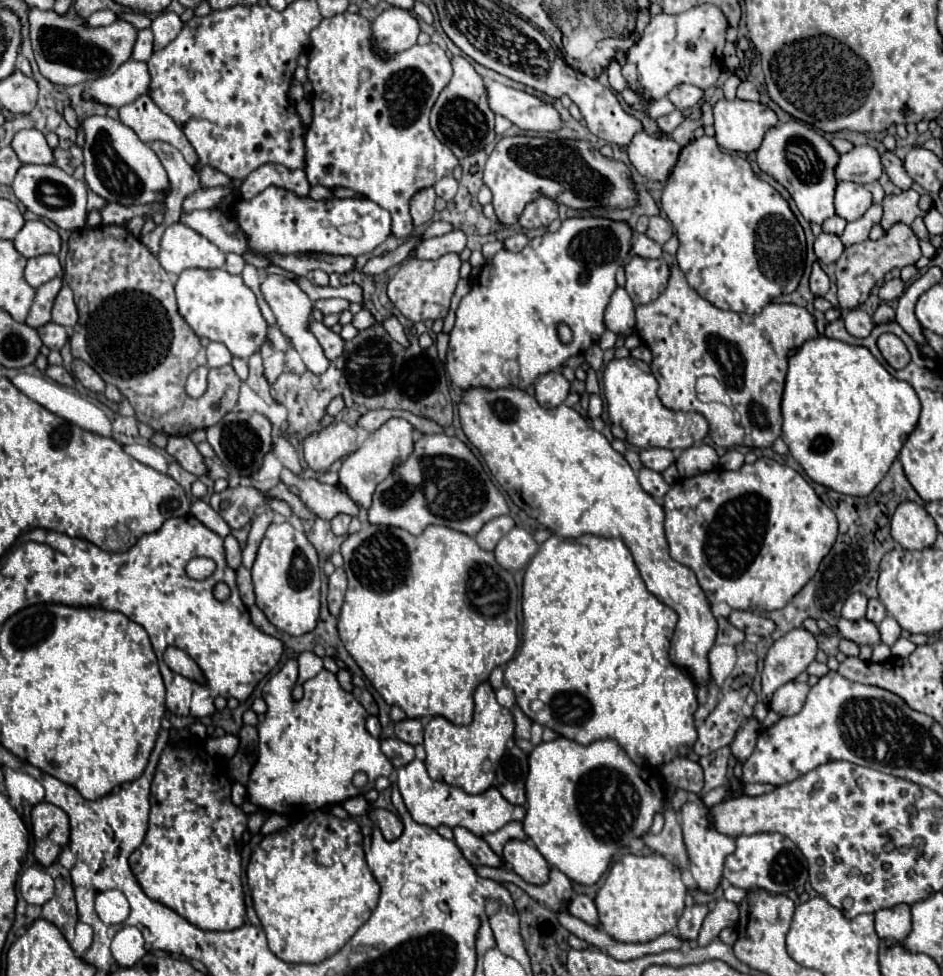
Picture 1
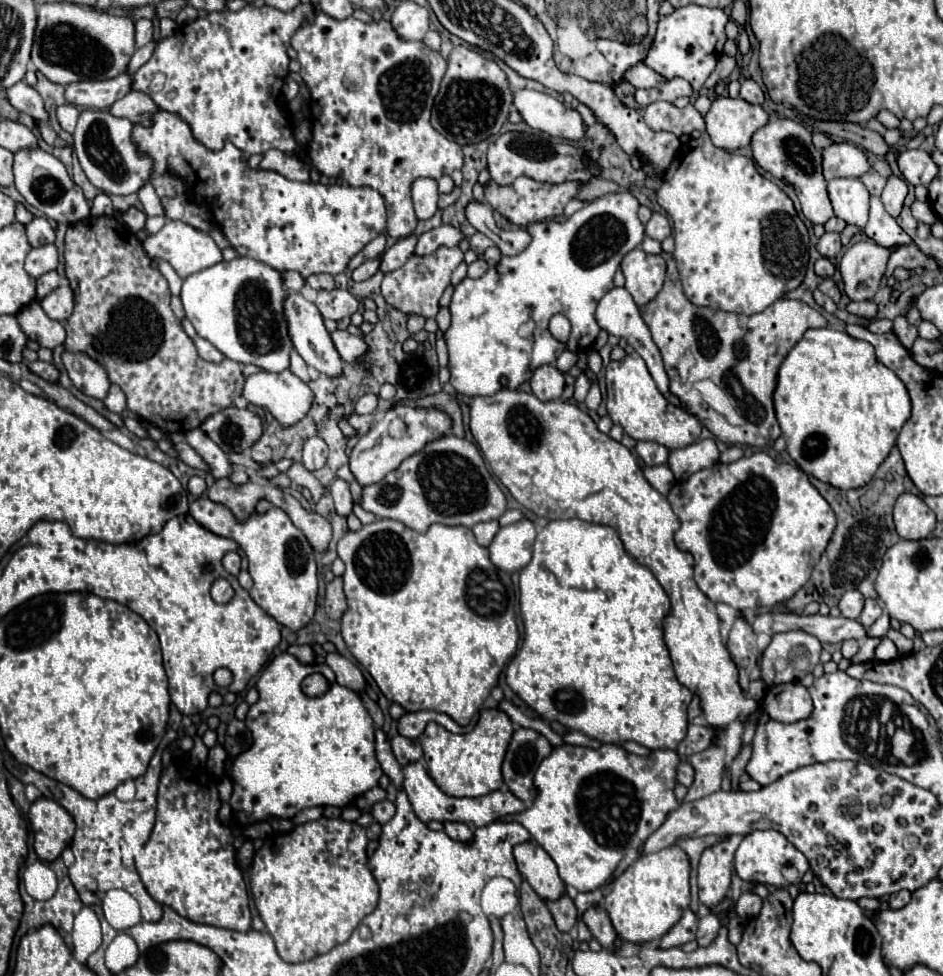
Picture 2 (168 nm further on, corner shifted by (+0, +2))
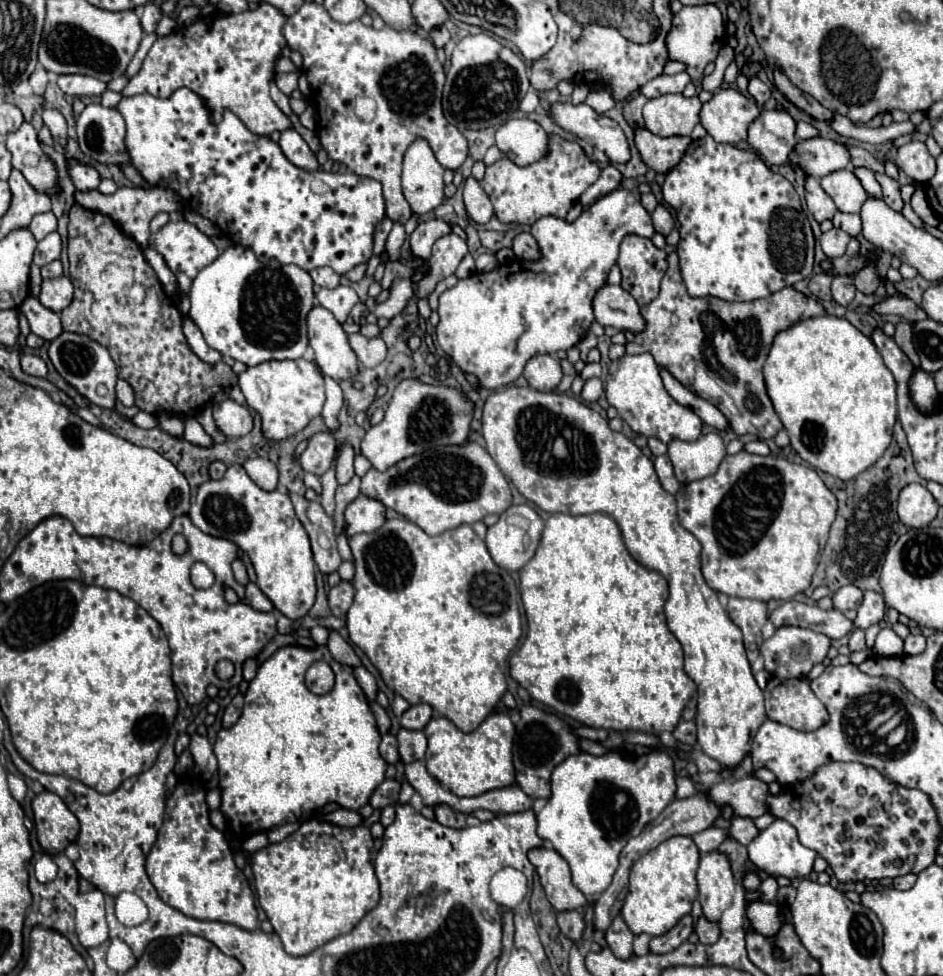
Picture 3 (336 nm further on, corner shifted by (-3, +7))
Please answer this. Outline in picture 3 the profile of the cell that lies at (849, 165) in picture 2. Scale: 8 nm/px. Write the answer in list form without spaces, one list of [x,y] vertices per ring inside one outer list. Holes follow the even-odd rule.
[[[818,136],[798,142],[790,160],[794,166],[806,170],[806,174],[824,178],[826,174],[846,168],[852,162],[852,156],[844,144]]]

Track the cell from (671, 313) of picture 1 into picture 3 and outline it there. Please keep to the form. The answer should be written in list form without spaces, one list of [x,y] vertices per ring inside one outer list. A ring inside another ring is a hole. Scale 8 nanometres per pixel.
[[[672,252],[668,256],[668,270],[662,278],[662,286],[660,286],[660,294],[656,300],[652,300],[650,304],[642,306],[640,312],[646,320],[646,328],[644,332],[636,334],[632,342],[626,344],[626,354],[642,354],[650,352],[656,360],[658,366],[664,366],[666,370],[670,370],[672,374],[682,374],[684,378],[684,356],[692,356],[694,362],[702,362],[704,370],[732,396],[738,414],[726,414],[730,428],[742,436],[742,434],[752,434],[758,440],[770,440],[776,436],[776,432],[782,428],[782,422],[778,418],[778,414],[774,412],[774,406],[766,394],[766,384],[764,384],[764,376],[762,376],[762,366],[768,358],[770,346],[776,338],[778,332],[788,330],[790,326],[806,320],[806,318],[814,318],[814,316],[824,316],[824,308],[816,298],[808,298],[802,292],[796,292],[794,288],[784,288],[776,294],[772,294],[770,298],[762,298],[762,300],[754,300],[754,302],[726,302],[720,298],[692,298],[686,292],[686,286],[680,278],[680,268],[678,268],[678,254]]]

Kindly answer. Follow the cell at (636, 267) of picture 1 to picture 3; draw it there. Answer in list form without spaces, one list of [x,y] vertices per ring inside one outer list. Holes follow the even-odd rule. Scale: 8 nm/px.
[[[626,236],[620,246],[618,266],[622,270],[622,288],[644,306],[658,296],[668,262],[666,252],[656,248],[648,238]]]

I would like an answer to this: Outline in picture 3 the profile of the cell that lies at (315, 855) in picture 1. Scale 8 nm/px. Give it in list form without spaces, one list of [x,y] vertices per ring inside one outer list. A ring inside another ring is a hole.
[[[312,818],[278,844],[250,854],[253,885],[284,950],[306,956],[340,934],[348,934],[380,900],[380,884],[370,860],[374,840],[368,826],[334,826]]]

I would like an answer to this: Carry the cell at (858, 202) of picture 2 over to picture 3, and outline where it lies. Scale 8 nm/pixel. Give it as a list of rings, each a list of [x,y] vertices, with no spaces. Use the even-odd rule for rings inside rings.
[[[848,168],[820,178],[820,186],[834,200],[834,204],[840,212],[860,214],[862,202],[866,202],[866,198],[868,198],[868,194],[862,188],[858,176]]]

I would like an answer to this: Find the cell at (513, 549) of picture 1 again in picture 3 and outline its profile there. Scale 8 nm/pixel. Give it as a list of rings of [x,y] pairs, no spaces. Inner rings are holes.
[[[528,504],[510,506],[506,512],[500,514],[500,520],[494,526],[488,528],[486,546],[488,546],[488,552],[490,552],[492,560],[508,572],[520,570],[534,556],[534,550],[536,550],[536,546],[540,542],[540,536],[542,536],[542,526],[544,526],[542,518]]]

